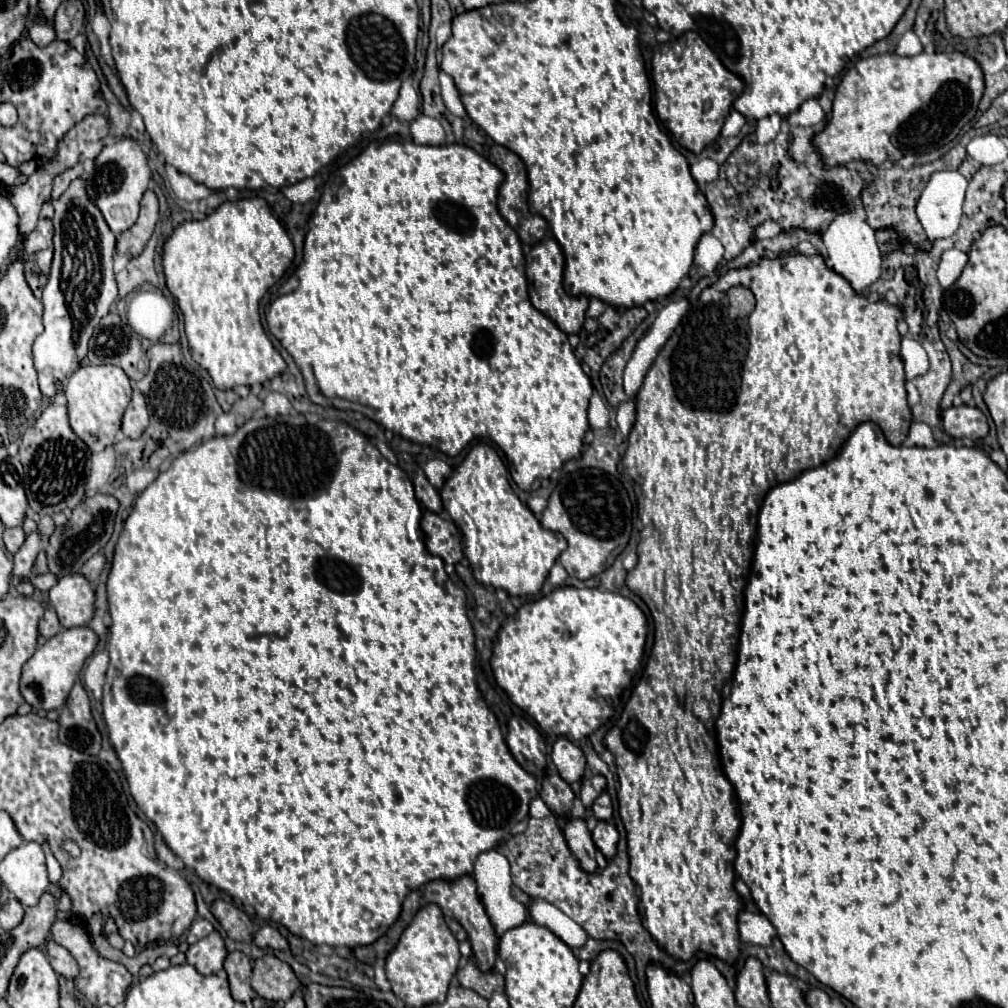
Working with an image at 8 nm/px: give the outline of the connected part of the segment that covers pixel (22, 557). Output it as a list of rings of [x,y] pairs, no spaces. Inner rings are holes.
[[[32,531],[32,533],[26,535],[24,545],[14,555],[14,569],[12,569],[14,575],[22,575],[22,577],[30,575],[30,569],[34,565],[34,559],[36,559],[38,551],[40,551],[40,545],[42,545],[42,541],[40,541],[38,531]]]

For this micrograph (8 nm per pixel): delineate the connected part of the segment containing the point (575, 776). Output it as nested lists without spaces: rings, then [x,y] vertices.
[[[566,737],[556,739],[550,759],[564,781],[574,783],[574,781],[580,781],[584,777],[584,769],[586,769],[584,753]]]

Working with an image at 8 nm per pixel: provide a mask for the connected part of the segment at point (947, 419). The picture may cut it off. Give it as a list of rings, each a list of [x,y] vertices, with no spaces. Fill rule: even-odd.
[[[950,407],[942,413],[944,433],[954,439],[982,439],[988,435],[988,419],[976,407]]]

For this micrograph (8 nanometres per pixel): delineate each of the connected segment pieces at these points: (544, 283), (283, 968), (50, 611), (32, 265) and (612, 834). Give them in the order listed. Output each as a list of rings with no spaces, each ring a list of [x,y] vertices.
[[[548,237],[534,245],[528,253],[528,279],[538,293],[538,297],[532,297],[532,303],[538,311],[542,311],[548,319],[552,319],[564,333],[578,333],[584,325],[588,297],[568,297],[568,293],[562,287],[562,273],[564,273],[564,255],[562,247],[556,243],[556,239]]]
[[[262,955],[252,967],[252,989],[270,1001],[286,1001],[300,989],[300,981],[288,963],[274,955]]]
[[[48,607],[48,609],[46,609],[46,613],[44,613],[42,619],[40,619],[38,629],[40,629],[40,635],[44,635],[46,639],[50,639],[50,635],[56,635],[58,631],[62,631],[54,607]]]
[[[42,249],[38,253],[24,257],[24,275],[32,293],[38,299],[42,297],[42,287],[46,285],[46,279],[50,275],[50,259],[52,259],[52,249]]]
[[[598,821],[594,831],[592,831],[592,839],[594,839],[596,847],[604,853],[604,857],[610,859],[610,855],[614,855],[616,843],[618,843],[618,831],[616,831],[616,827],[612,823]]]

